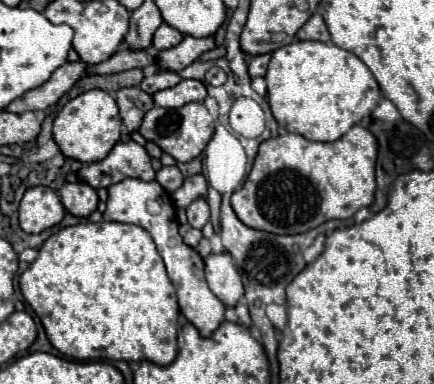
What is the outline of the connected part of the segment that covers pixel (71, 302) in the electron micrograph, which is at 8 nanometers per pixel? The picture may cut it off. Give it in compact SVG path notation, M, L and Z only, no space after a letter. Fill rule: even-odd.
M78 223L46 239L36 261L18 279L24 299L40 317L54 349L78 361L150 361L170 365L176 359L178 301L162 257L148 231L128 223Z

